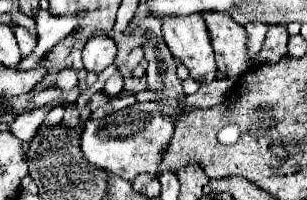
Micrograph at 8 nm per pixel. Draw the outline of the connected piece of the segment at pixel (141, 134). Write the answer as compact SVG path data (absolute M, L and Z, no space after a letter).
M155 100L135 102L133 106L127 106L101 120L87 120L81 134L81 150L93 166L133 182L139 174L159 174L159 162L163 160L165 148L173 138L173 130L175 124L171 116L163 114Z

